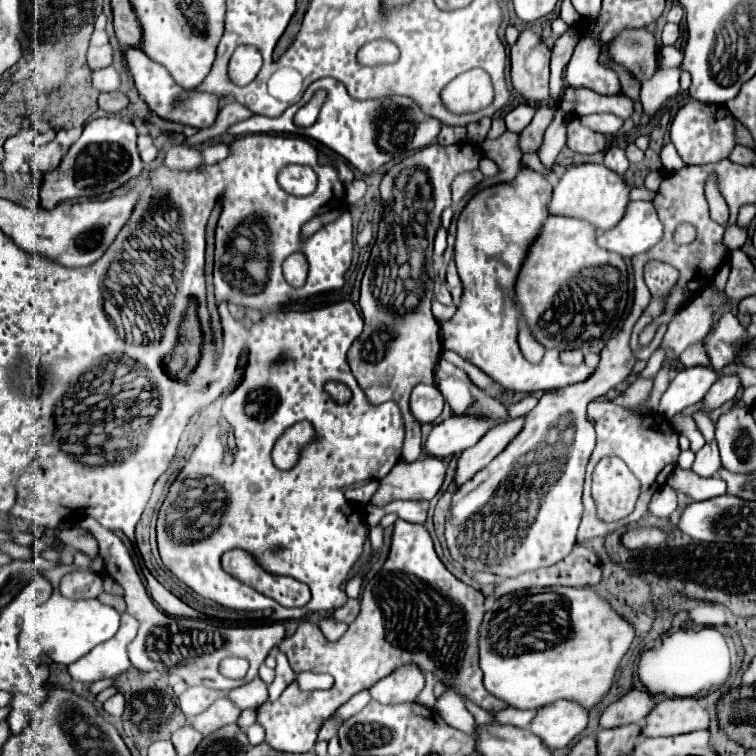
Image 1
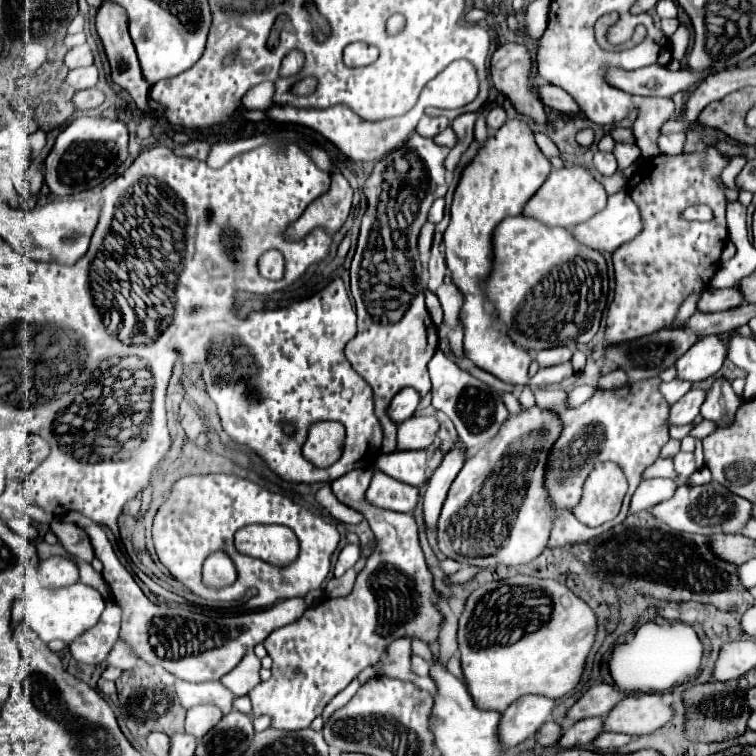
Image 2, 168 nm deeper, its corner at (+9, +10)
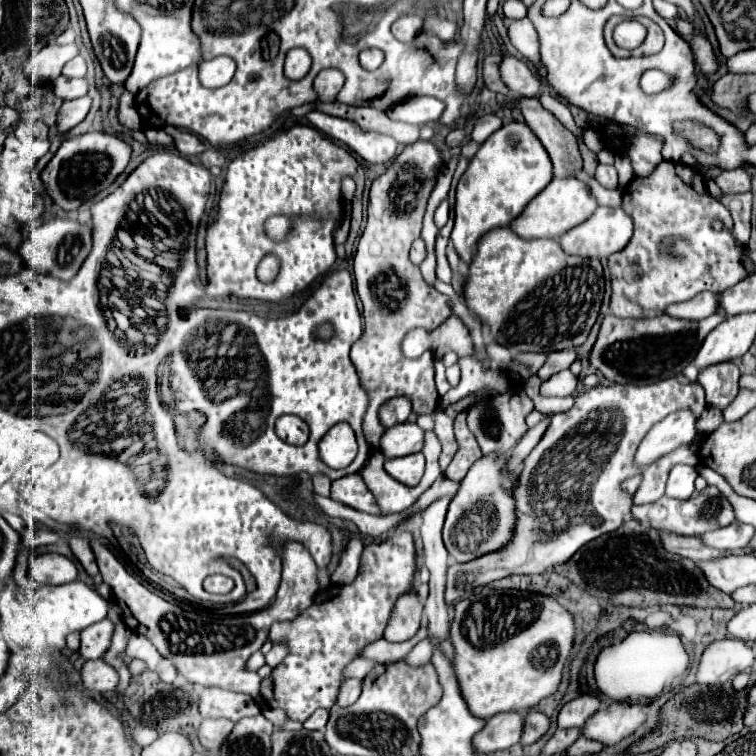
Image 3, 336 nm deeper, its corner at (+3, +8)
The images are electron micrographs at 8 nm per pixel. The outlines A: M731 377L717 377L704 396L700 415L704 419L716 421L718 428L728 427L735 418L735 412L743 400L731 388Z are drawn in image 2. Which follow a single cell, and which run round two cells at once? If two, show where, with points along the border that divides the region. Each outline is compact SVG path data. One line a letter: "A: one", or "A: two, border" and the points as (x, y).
A: one

